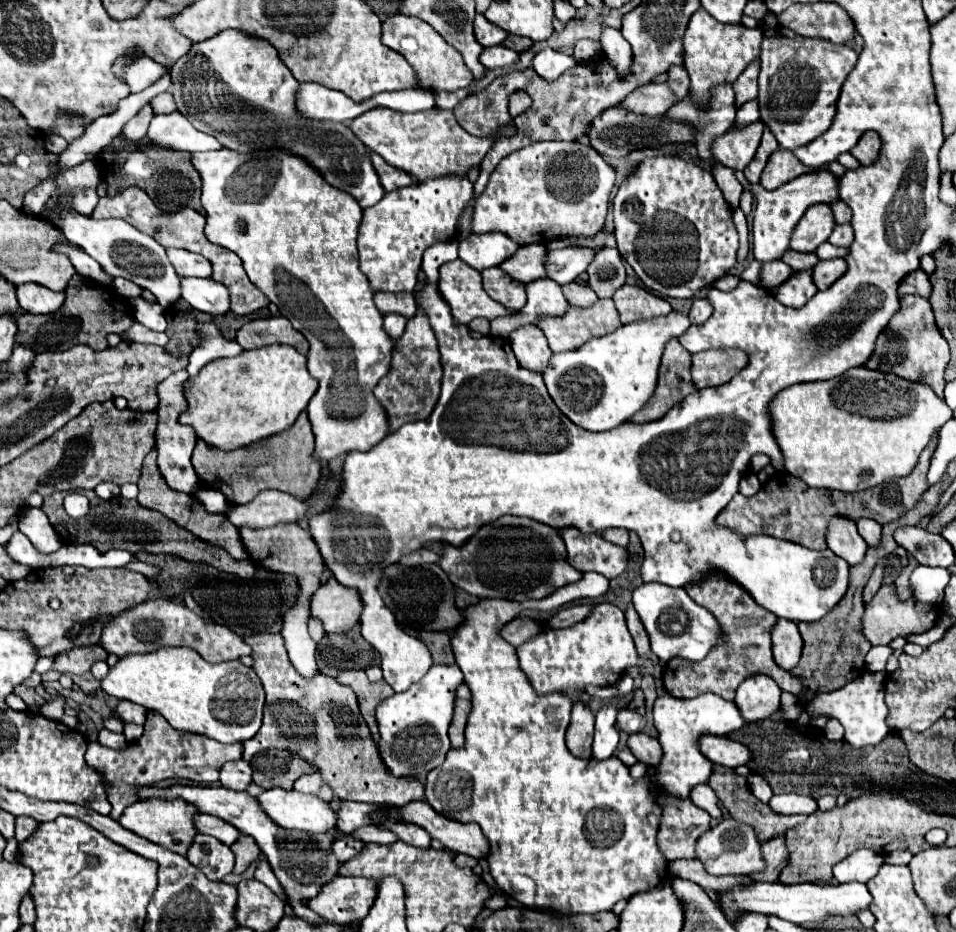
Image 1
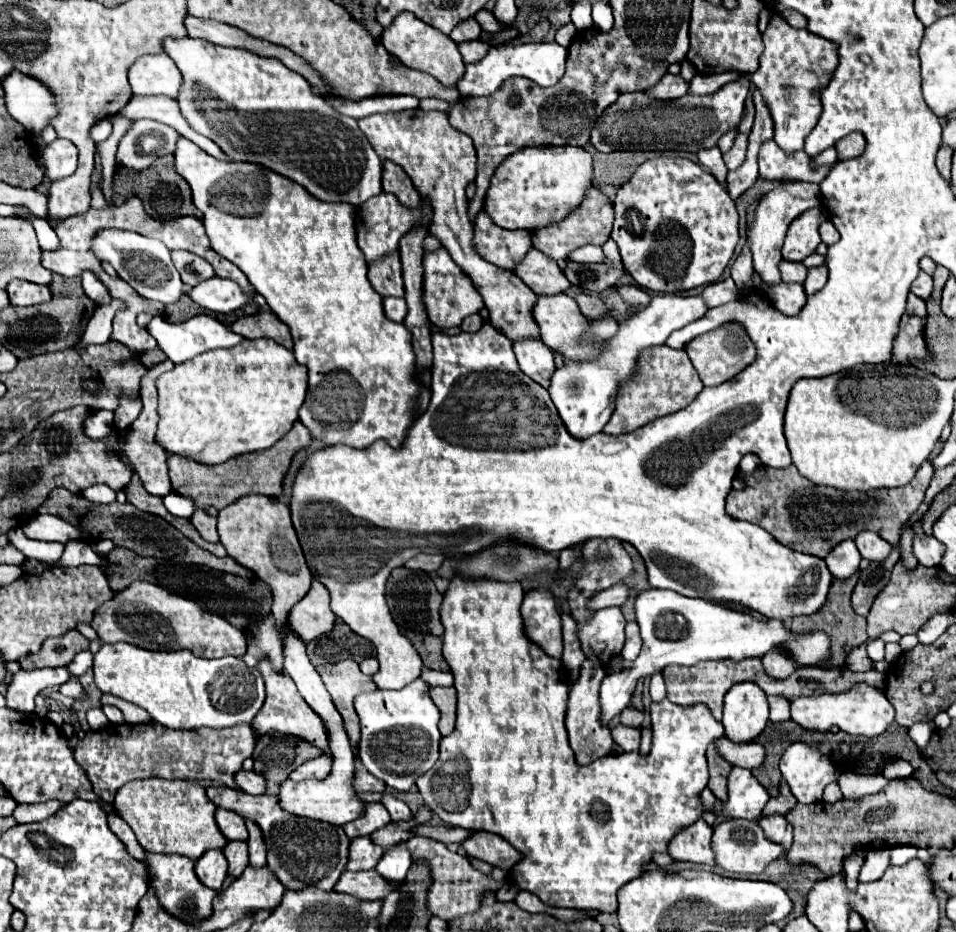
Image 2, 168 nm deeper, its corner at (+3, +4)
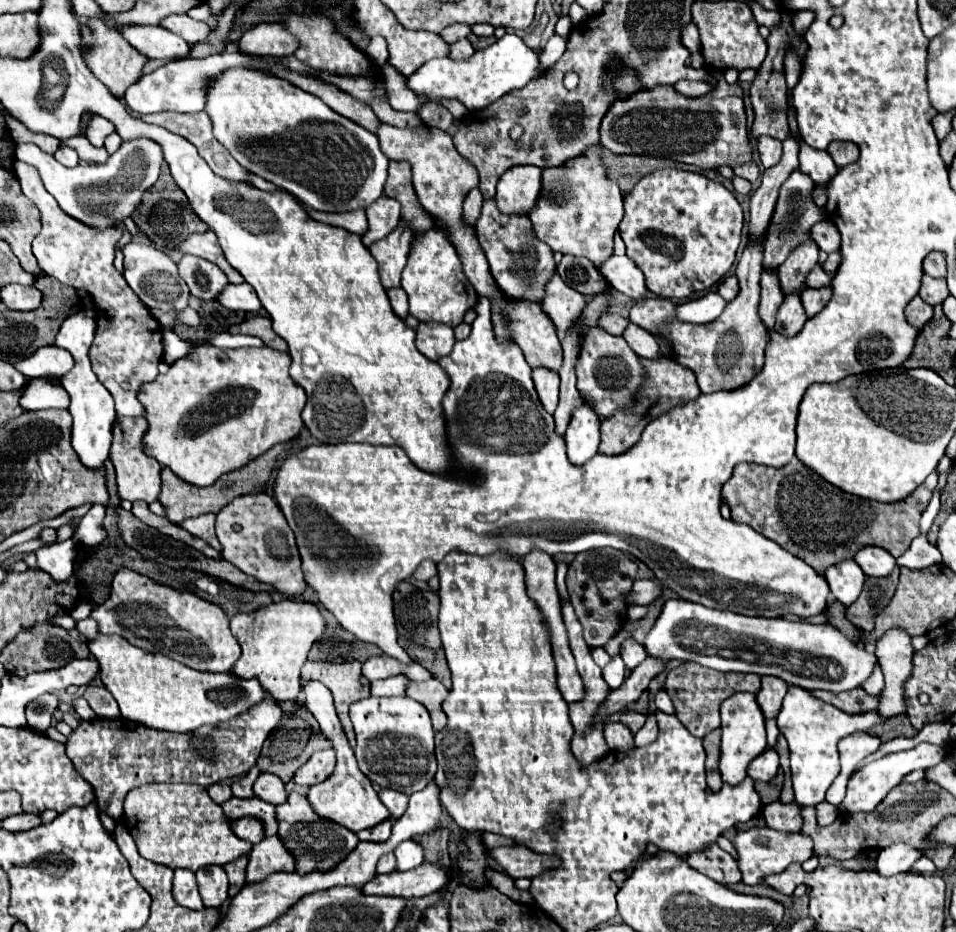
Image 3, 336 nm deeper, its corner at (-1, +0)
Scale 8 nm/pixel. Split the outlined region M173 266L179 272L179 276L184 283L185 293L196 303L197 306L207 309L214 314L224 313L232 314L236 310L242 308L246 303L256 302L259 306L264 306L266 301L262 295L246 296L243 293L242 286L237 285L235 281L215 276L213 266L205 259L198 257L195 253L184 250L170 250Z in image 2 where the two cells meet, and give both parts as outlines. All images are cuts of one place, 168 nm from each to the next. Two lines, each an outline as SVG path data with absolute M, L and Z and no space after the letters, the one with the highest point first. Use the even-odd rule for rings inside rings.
M170 250L173 266L179 272L179 276L185 288L191 288L210 277L215 276L213 266L195 253L184 250Z
M216 276L185 289L185 293L197 306L214 314L232 314L250 302L256 302L259 306L266 304L262 295L246 296L242 286L235 281Z

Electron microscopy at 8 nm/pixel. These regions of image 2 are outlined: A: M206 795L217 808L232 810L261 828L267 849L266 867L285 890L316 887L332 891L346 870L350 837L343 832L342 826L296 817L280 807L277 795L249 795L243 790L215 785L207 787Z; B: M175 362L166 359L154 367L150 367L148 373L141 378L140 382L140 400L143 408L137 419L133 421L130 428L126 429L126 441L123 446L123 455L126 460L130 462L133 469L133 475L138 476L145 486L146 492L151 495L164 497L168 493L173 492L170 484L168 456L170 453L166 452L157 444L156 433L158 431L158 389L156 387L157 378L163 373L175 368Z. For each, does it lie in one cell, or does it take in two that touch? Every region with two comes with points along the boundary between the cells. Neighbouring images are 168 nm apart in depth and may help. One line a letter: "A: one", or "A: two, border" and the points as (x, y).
A: one
B: one

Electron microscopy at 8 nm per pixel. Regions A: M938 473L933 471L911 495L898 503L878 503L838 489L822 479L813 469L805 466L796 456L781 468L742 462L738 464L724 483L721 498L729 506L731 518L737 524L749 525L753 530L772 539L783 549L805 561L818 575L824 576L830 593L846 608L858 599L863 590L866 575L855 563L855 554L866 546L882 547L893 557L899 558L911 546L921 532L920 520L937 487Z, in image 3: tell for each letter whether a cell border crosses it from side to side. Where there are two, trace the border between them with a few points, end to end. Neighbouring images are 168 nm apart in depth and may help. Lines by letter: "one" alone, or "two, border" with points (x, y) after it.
A: two, border (853, 560), (845, 559), (832, 564), (824, 571), (824, 575)

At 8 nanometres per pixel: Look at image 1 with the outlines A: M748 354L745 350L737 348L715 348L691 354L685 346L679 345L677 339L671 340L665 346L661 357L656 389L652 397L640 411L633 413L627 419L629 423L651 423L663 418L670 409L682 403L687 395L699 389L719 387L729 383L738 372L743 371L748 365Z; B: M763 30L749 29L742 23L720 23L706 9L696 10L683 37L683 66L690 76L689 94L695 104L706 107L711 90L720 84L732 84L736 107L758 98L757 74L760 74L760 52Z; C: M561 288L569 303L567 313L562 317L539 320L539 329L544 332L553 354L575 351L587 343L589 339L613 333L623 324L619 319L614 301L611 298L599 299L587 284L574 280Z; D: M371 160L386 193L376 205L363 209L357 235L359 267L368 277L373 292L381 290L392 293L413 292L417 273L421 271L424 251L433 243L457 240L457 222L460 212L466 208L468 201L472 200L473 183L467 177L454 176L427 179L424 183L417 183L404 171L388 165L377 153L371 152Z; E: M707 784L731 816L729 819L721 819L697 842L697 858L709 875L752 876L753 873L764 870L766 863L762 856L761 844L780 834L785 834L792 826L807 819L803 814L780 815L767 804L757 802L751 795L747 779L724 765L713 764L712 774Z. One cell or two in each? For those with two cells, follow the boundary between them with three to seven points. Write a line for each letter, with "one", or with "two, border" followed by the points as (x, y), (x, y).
A: two, border (692, 354), (690, 373), (693, 384), (697, 389)
B: two, border (758, 60), (753, 61), (730, 83)
C: two, border (598, 297), (589, 306), (569, 305)
D: two, border (417, 183), (401, 187), (386, 192)
E: two, border (731, 818), (749, 823), (760, 844)

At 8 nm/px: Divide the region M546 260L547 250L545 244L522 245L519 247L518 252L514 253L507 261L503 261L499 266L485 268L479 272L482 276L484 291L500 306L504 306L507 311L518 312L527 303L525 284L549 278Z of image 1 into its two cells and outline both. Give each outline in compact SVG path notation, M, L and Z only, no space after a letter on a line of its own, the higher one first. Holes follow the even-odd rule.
M543 243L522 245L510 259L499 265L509 277L520 284L531 284L536 280L549 278L546 266L547 250Z
M499 266L482 269L483 288L489 297L507 311L518 312L527 303L525 284L509 277Z

